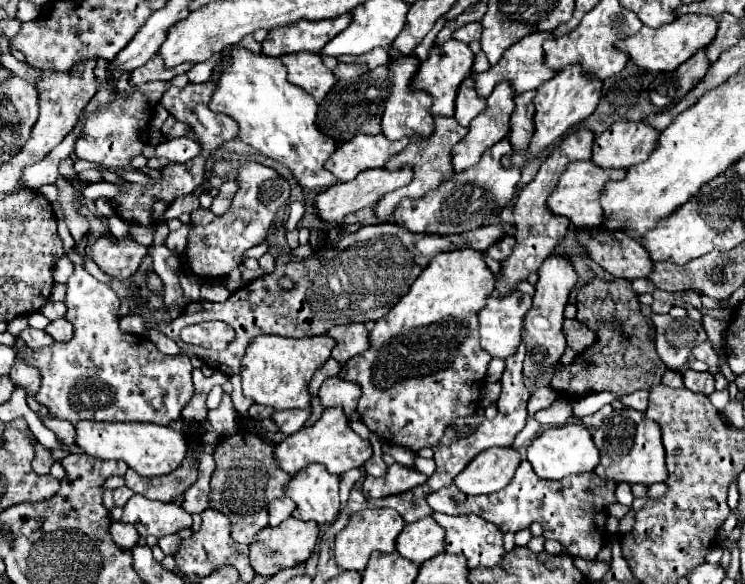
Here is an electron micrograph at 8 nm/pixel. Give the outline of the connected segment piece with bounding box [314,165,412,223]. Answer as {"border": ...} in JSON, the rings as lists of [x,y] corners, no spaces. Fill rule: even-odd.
{"border":[[[410,165],[400,167],[400,171],[398,171],[398,169],[396,169],[396,171],[388,171],[388,169],[384,169],[384,167],[380,167],[380,169],[370,169],[370,171],[362,171],[354,181],[338,183],[338,185],[334,185],[334,187],[330,187],[330,189],[318,193],[314,207],[316,207],[320,219],[324,219],[324,221],[328,221],[328,223],[342,223],[348,213],[354,213],[354,211],[360,211],[360,209],[364,209],[364,207],[374,205],[374,203],[380,201],[386,193],[390,193],[390,191],[394,191],[394,189],[398,189],[398,187],[404,187],[404,185],[408,185],[410,181],[412,181],[412,169],[410,169]]]}

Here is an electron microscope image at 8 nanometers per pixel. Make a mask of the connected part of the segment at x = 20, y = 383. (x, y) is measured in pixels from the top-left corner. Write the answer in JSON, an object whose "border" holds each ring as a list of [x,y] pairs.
{"border":[[[16,357],[16,363],[10,371],[10,381],[14,387],[22,387],[28,395],[38,393],[38,369],[30,369],[30,365],[26,365],[20,357]]]}

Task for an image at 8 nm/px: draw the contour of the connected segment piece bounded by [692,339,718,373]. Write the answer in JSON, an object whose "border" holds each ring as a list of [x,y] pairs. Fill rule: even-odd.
{"border":[[[708,339],[702,341],[700,345],[696,345],[696,347],[692,349],[692,355],[694,355],[696,359],[704,361],[704,363],[710,367],[710,373],[714,373],[714,371],[718,369],[718,353],[712,349],[712,343],[710,343]]]}

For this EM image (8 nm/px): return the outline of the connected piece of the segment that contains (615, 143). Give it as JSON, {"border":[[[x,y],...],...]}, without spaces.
{"border":[[[618,121],[596,137],[592,161],[604,169],[628,169],[650,157],[660,131],[648,123]]]}

